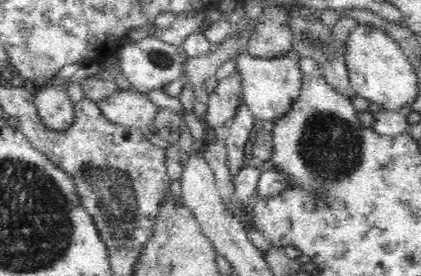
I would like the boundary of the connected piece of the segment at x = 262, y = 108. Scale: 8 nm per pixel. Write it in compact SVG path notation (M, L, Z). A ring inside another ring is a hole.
M244 52L234 58L236 68L244 75L244 105L248 112L257 120L258 124L268 124L284 118L292 110L294 102L298 100L302 92L303 78L297 65L298 60L294 60L292 53L286 58L254 58Z

